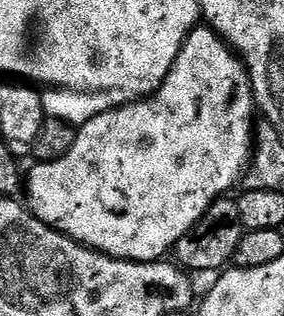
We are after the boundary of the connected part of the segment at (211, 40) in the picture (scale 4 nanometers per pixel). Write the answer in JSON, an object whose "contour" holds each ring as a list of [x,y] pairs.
{"contour":[[[196,26],[185,38],[177,60],[169,70],[165,82],[152,96],[145,96],[141,100],[134,100],[131,104],[123,104],[120,108],[109,110],[88,124],[82,125],[75,133],[73,150],[65,154],[65,158],[57,158],[48,164],[36,163],[35,169],[28,171],[25,176],[25,204],[30,208],[38,220],[56,228],[61,234],[79,244],[91,248],[94,252],[104,252],[118,260],[135,260],[137,262],[159,262],[163,256],[174,249],[175,243],[180,240],[193,225],[209,210],[213,201],[226,197],[227,192],[234,184],[240,183],[245,169],[253,155],[253,121],[256,119],[255,95],[251,93],[251,79],[247,77],[247,67],[238,55],[227,45],[218,34],[206,26]]]}

